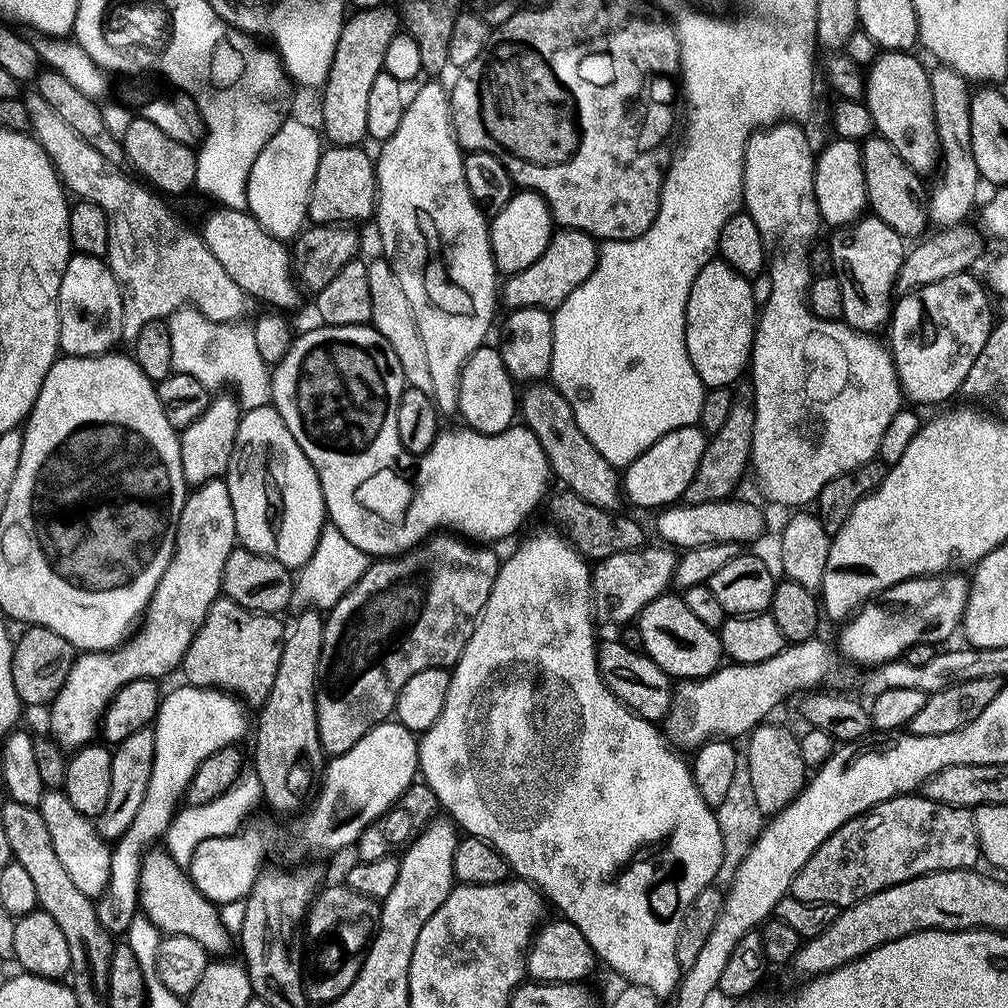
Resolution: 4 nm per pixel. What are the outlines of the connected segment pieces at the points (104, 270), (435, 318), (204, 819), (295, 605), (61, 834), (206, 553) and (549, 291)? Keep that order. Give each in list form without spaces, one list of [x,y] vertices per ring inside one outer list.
[[[73,254],[62,274],[60,287],[60,352],[66,356],[102,356],[113,351],[124,335],[124,293],[116,275],[101,257]]]
[[[424,84],[416,93],[411,93],[407,101],[402,122],[394,134],[390,134],[388,140],[379,145],[380,157],[375,157],[376,165],[376,211],[374,213],[374,225],[380,231],[380,244],[384,247],[383,255],[390,258],[390,263],[398,274],[398,282],[402,282],[402,291],[406,294],[406,302],[414,310],[414,318],[418,322],[418,334],[422,334],[422,346],[426,346],[426,362],[430,362],[430,382],[432,383],[432,392],[448,391],[450,394],[457,391],[457,381],[460,372],[464,368],[471,355],[476,350],[486,344],[488,340],[488,331],[492,328],[492,319],[496,316],[496,300],[498,304],[498,282],[496,279],[496,263],[492,253],[492,243],[490,242],[489,217],[485,209],[477,203],[471,196],[470,188],[467,186],[466,174],[464,173],[465,153],[462,151],[459,142],[456,141],[456,132],[452,129],[452,110],[450,107],[450,92],[447,87],[443,88],[440,84]]]
[[[244,774],[237,779],[231,788],[227,788],[221,796],[205,804],[193,804],[177,811],[164,835],[165,849],[184,866],[191,863],[194,850],[203,840],[215,836],[230,836],[245,827],[248,815],[256,808],[256,803],[261,803],[260,779],[255,774]]]
[[[325,523],[311,558],[297,571],[289,609],[294,614],[310,609],[329,611],[364,575],[371,563],[371,556],[344,538],[337,526]]]
[[[60,790],[45,791],[38,807],[46,822],[54,850],[57,851],[66,874],[73,879],[74,886],[93,900],[102,896],[109,884],[112,851],[109,843],[97,831],[95,823],[75,810]]]
[[[220,480],[207,481],[196,492],[187,493],[184,505],[180,511],[180,518],[174,529],[174,551],[168,560],[166,570],[150,598],[148,607],[144,609],[144,615],[139,621],[134,634],[129,635],[127,641],[118,648],[107,652],[84,652],[77,655],[72,662],[72,669],[62,686],[62,690],[56,695],[50,705],[52,713],[48,716],[48,724],[52,727],[51,739],[64,750],[75,750],[84,747],[97,735],[102,724],[102,717],[108,703],[115,698],[116,692],[122,690],[135,680],[151,680],[161,678],[167,672],[172,672],[181,667],[184,655],[190,646],[196,632],[205,622],[205,616],[210,606],[219,599],[223,589],[224,571],[227,568],[236,546],[235,522],[231,515],[224,513],[227,509],[227,488]]]
[[[557,229],[538,261],[524,271],[509,275],[502,286],[502,300],[509,307],[543,308],[553,312],[590,276],[596,268],[599,247],[595,237],[582,231]]]

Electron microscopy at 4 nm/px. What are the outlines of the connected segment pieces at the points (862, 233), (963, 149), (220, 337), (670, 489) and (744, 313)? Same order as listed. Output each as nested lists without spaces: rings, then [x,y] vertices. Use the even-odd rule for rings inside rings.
[[[871,214],[861,215],[851,224],[837,227],[831,234],[833,266],[842,286],[842,320],[857,332],[879,333],[879,328],[889,323],[894,307],[892,292],[904,261],[905,237],[890,230],[882,218]]]
[[[947,66],[933,67],[930,72],[930,94],[934,98],[934,118],[936,119],[936,133],[940,143],[940,158],[938,173],[940,177],[936,185],[931,185],[928,197],[928,215],[931,223],[936,226],[951,226],[965,221],[972,203],[976,200],[976,187],[982,184],[978,166],[974,166],[974,150],[970,146],[970,84],[963,76],[959,76],[953,68]]]
[[[197,311],[196,320],[175,320],[170,316],[167,325],[173,371],[190,374],[209,390],[226,385],[236,388],[236,400],[244,412],[271,403],[271,371],[255,345],[251,325],[218,324]]]
[[[687,424],[662,434],[662,438],[654,442],[654,446],[650,446],[641,456],[634,458],[632,464],[623,469],[622,492],[626,500],[628,496],[629,502],[637,504],[640,508],[660,508],[663,504],[675,505],[694,478],[708,442],[709,437],[704,429],[696,424]]]
[[[713,258],[706,266],[702,266],[698,278],[694,278],[694,287],[690,290],[688,303],[692,313],[684,318],[684,341],[686,354],[698,378],[704,383],[705,389],[735,385],[740,380],[739,376],[744,376],[749,367],[752,339],[756,337],[758,305],[754,302],[749,277],[733,272],[732,267],[723,260]],[[727,276],[733,284],[729,296],[724,289],[724,279]],[[728,304],[732,309],[724,312]]]

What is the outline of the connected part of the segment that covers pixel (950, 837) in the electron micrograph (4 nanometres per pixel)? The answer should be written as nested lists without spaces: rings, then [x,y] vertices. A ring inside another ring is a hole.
[[[905,794],[895,796],[847,822],[802,866],[800,873],[794,878],[791,895],[802,902],[811,904],[834,904],[837,909],[851,908],[860,900],[870,898],[890,886],[898,886],[907,880],[925,876],[931,872],[945,872],[959,868],[975,869],[981,863],[978,830],[974,826],[972,812],[967,808],[956,808],[953,804],[934,802],[922,794]]]

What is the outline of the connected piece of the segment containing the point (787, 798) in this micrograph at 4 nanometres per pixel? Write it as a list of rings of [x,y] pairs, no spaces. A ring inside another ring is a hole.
[[[760,723],[746,736],[746,741],[748,740],[746,755],[749,760],[754,800],[759,810],[768,818],[783,811],[791,800],[804,789],[806,783],[806,769],[802,762],[799,739],[795,735],[792,737],[786,729],[779,728],[778,725],[772,723]]]

